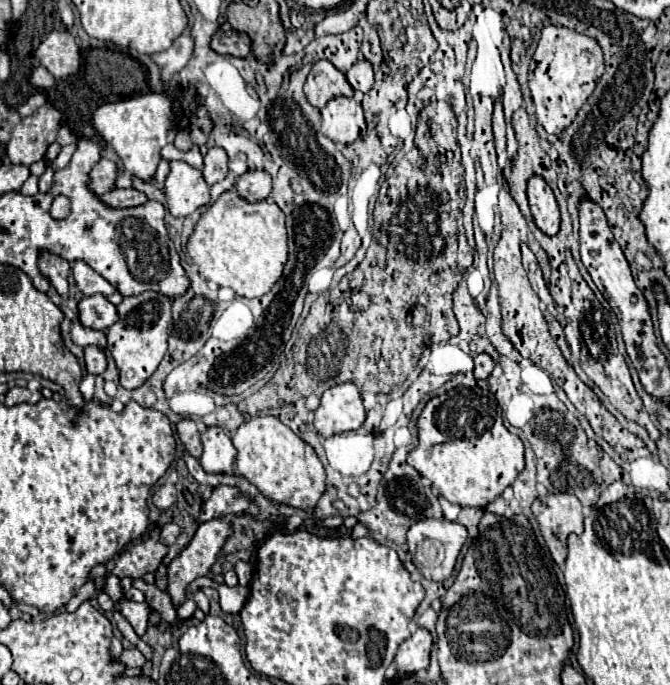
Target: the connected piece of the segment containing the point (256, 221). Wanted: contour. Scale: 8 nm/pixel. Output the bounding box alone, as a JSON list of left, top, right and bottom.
[187,189,288,297]

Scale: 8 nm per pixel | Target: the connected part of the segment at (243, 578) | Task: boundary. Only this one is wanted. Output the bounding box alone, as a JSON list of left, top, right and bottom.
[235,561,253,585]

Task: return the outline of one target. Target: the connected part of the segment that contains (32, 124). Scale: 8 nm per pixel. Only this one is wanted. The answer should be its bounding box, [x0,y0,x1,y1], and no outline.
[7,105,61,165]

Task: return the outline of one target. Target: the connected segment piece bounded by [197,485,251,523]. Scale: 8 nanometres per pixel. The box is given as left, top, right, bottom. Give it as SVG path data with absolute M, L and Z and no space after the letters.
M219 485L213 489L211 497L203 503L203 509L201 509L197 521L205 523L205 521L225 517L225 515L239 515L249 507L249 503L251 501L237 487Z

